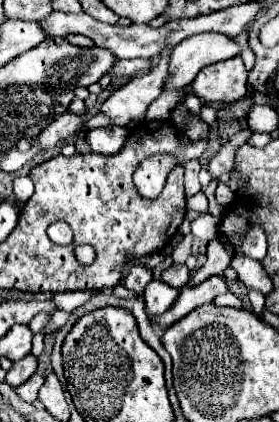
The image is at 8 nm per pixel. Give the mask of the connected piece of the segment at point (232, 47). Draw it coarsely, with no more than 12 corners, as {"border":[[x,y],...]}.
{"border":[[219,33],[181,41],[169,59],[163,91],[183,89],[241,47]]}

